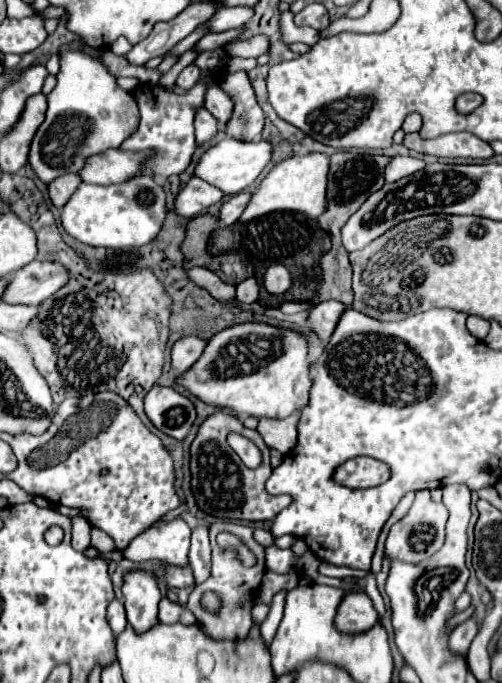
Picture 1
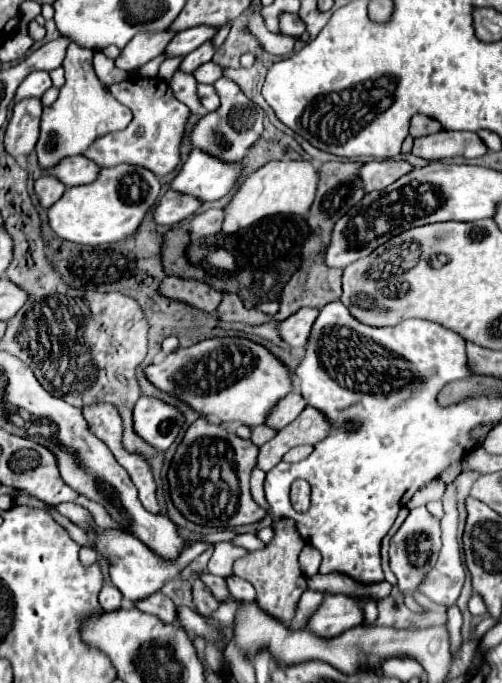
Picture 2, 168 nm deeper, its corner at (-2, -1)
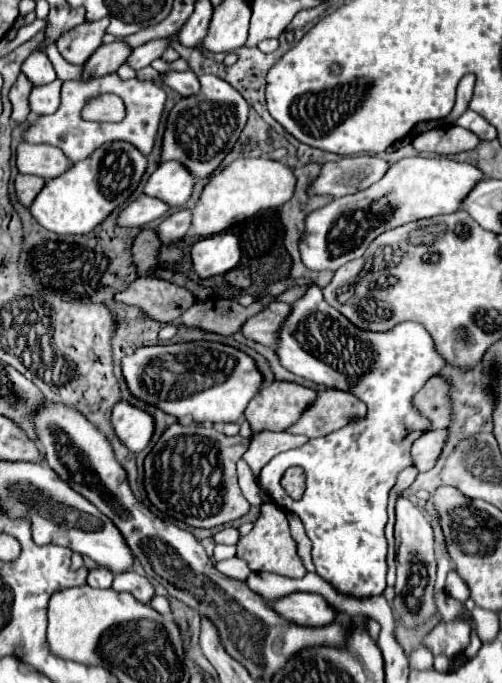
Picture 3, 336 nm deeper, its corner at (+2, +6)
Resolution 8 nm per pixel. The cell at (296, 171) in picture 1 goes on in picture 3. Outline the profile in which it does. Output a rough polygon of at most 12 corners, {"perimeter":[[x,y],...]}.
{"perimeter":[[241,158],[215,174],[193,208],[197,236],[283,206],[293,170]]}

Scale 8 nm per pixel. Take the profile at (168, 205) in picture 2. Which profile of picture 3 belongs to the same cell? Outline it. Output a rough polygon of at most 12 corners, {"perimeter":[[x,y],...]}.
{"perimeter":[[135,198],[119,216],[121,226],[145,226],[163,218],[169,204]]}

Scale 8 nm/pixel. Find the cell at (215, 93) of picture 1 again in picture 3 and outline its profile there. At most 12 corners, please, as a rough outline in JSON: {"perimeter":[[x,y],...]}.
{"perimeter":[[191,70],[167,72],[163,82],[181,96],[195,96],[201,88]]}

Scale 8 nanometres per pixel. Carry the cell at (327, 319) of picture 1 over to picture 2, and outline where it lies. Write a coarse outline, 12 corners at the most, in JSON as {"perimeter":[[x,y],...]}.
{"perimeter":[[307,307],[277,327],[293,349],[305,347],[319,309]]}

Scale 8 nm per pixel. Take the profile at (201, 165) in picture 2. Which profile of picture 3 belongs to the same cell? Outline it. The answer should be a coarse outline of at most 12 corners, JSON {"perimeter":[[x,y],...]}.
{"perimeter":[[177,160],[163,162],[143,192],[169,206],[191,198],[197,178]]}

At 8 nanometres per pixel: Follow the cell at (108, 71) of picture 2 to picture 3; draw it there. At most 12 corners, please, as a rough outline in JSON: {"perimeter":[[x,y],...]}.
{"perimeter":[[55,46],[47,50],[59,80],[81,80],[83,66],[65,62]]}

